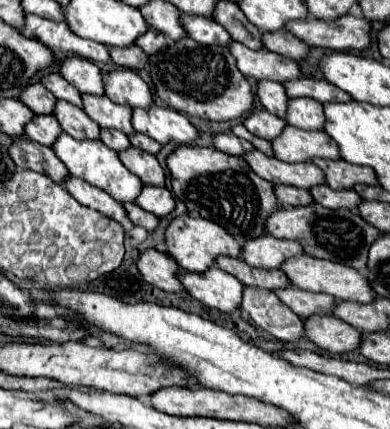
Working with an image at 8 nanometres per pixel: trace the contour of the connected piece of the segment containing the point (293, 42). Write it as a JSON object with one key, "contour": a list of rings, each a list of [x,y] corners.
{"contour":[[[277,30],[277,32],[263,32],[261,42],[267,50],[277,52],[281,56],[293,58],[293,60],[301,60],[303,56],[307,56],[309,46],[303,44],[299,38],[295,38],[291,32],[287,30]]]}

